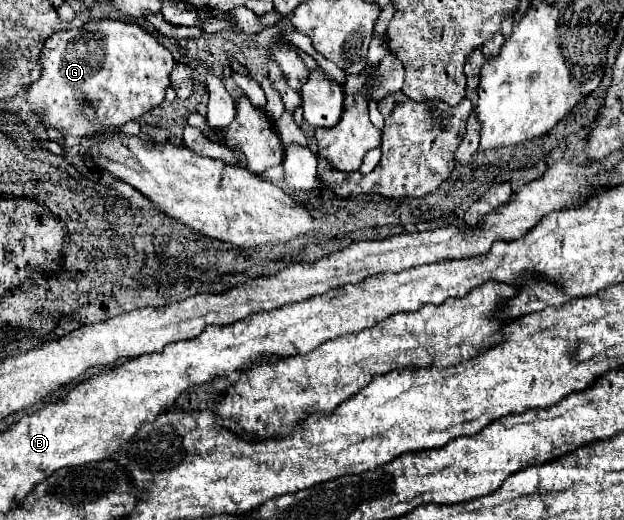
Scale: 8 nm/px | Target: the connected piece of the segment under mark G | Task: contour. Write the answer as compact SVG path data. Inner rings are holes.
M112 19L90 21L82 29L54 33L40 53L42 75L26 89L26 99L34 105L42 125L60 131L64 137L88 137L96 131L118 129L132 119L140 119L146 111L164 101L164 91L170 85L170 71L174 67L172 53L162 47L156 37L148 35L134 23L122 23ZM92 109L94 117L86 117L84 111Z

